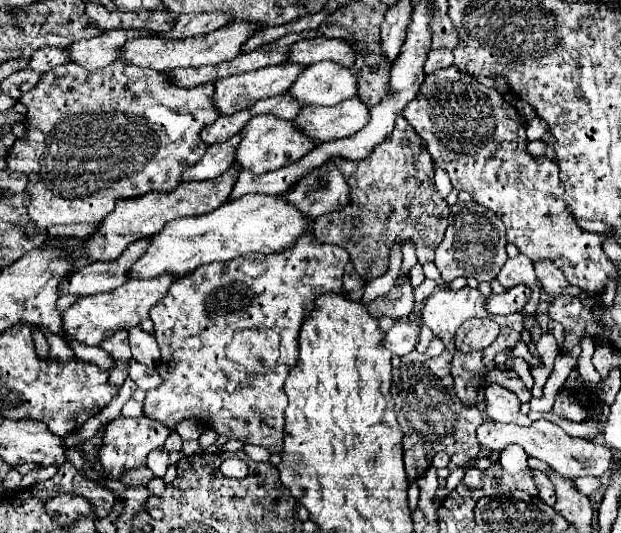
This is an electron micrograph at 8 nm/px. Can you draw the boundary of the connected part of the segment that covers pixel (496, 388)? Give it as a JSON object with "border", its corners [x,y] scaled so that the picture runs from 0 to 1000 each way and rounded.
{"border":[[[787,719],[778,734],[781,741],[781,779],[791,790],[804,794],[829,794],[829,797],[852,797],[855,786],[839,775],[839,752],[829,737],[813,730],[804,719]]]}

